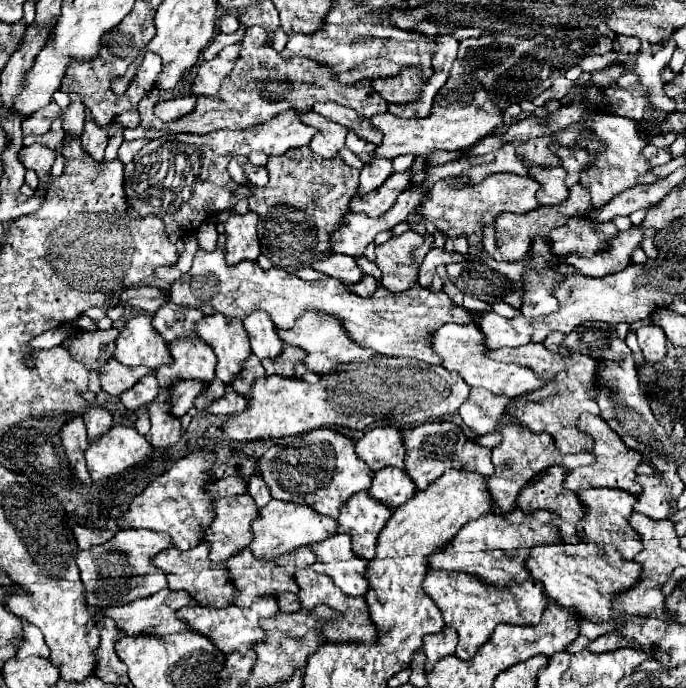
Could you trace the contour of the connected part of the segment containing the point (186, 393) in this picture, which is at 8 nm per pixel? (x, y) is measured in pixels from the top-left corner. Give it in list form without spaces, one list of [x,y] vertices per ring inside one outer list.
[[[179,381],[171,393],[173,415],[183,417],[193,407],[193,401],[201,391],[203,391],[203,385],[199,385],[199,381]]]

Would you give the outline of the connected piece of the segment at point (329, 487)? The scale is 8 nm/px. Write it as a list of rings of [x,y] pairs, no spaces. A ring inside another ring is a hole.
[[[315,429],[299,437],[289,437],[273,443],[259,457],[259,477],[267,481],[271,497],[277,501],[305,503],[321,515],[339,517],[339,507],[357,491],[367,491],[371,485],[373,471],[355,455],[355,443],[333,431]]]

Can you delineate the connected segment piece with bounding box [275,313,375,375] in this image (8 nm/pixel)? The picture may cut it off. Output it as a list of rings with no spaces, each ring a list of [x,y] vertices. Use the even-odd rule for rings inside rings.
[[[303,313],[295,319],[295,325],[291,329],[275,329],[275,331],[279,333],[279,339],[283,339],[283,343],[293,345],[293,347],[301,347],[305,351],[305,357],[301,359],[301,363],[307,367],[307,371],[313,371],[319,375],[333,373],[337,369],[337,363],[369,361],[375,355],[373,351],[355,345],[347,337],[345,329],[339,325],[339,321],[335,317],[325,317],[319,313]]]

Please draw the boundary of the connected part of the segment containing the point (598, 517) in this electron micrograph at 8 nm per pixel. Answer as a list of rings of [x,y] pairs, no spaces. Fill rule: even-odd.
[[[587,489],[583,493],[575,493],[579,497],[579,501],[583,501],[587,515],[583,517],[583,521],[577,525],[577,531],[581,533],[581,537],[585,537],[589,541],[589,537],[595,537],[595,543],[599,545],[607,545],[613,543],[621,553],[623,559],[633,559],[641,549],[641,539],[639,535],[631,529],[629,525],[629,515],[633,513],[633,505],[635,505],[635,495],[629,495],[621,489]]]

